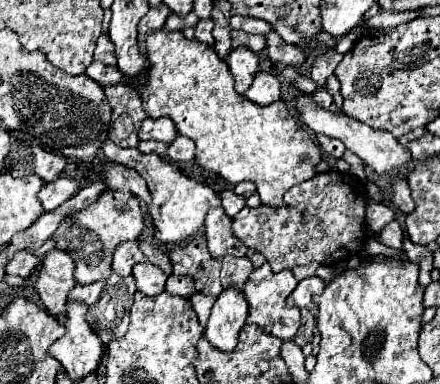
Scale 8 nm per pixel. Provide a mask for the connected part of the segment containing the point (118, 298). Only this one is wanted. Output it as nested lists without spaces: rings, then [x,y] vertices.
[[[111,272],[111,276],[107,280],[103,280],[103,282],[93,282],[93,284],[87,284],[87,286],[75,284],[73,290],[69,292],[69,298],[81,300],[81,302],[85,302],[89,306],[87,316],[89,316],[91,326],[97,330],[101,342],[109,344],[111,340],[117,340],[117,338],[121,338],[127,332],[129,310],[131,310],[131,304],[133,304],[133,294],[135,294],[135,280],[133,280],[133,276],[119,276],[119,274]]]

